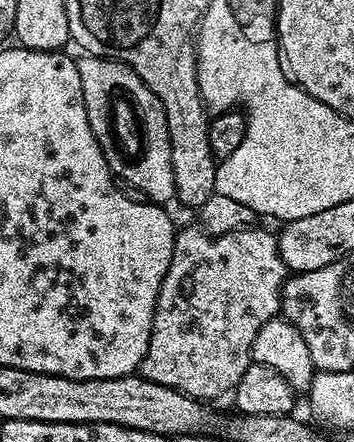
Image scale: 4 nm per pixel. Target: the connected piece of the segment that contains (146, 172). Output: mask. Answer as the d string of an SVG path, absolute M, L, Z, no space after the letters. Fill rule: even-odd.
M83 53L80 56L77 59L77 73L81 73L81 93L85 97L85 113L89 117L89 129L93 129L93 137L97 137L99 148L105 153L105 161L109 169L124 184L141 189L147 201L163 205L163 167L167 167L167 147L169 146L169 143L163 143L163 118L167 116L163 101L155 103L155 99L151 99L155 91L149 89L149 85L141 81L141 77L137 77L137 73L132 71L126 63L104 57L99 53ZM115 90L119 90L119 93L133 101L137 112L137 118L141 124L141 139L147 142L147 152L144 153L140 163L126 163L119 156L120 148L117 146L111 126L111 109Z

